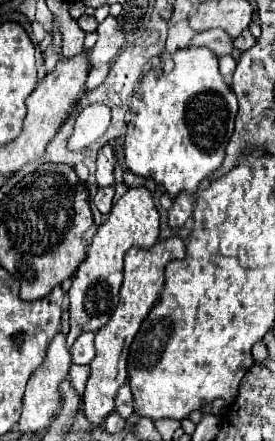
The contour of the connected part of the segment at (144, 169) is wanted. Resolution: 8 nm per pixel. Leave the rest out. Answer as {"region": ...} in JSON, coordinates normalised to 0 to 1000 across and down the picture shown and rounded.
{"region":[[[662,109],[633,122],[589,122],[575,145],[524,168],[473,236],[473,277],[451,313],[451,345],[465,381],[524,404],[596,417],[618,449],[662,431],[713,435],[727,413],[756,404],[815,363],[815,336],[851,295],[865,227],[836,195],[793,163],[793,127],[749,109]]]}

